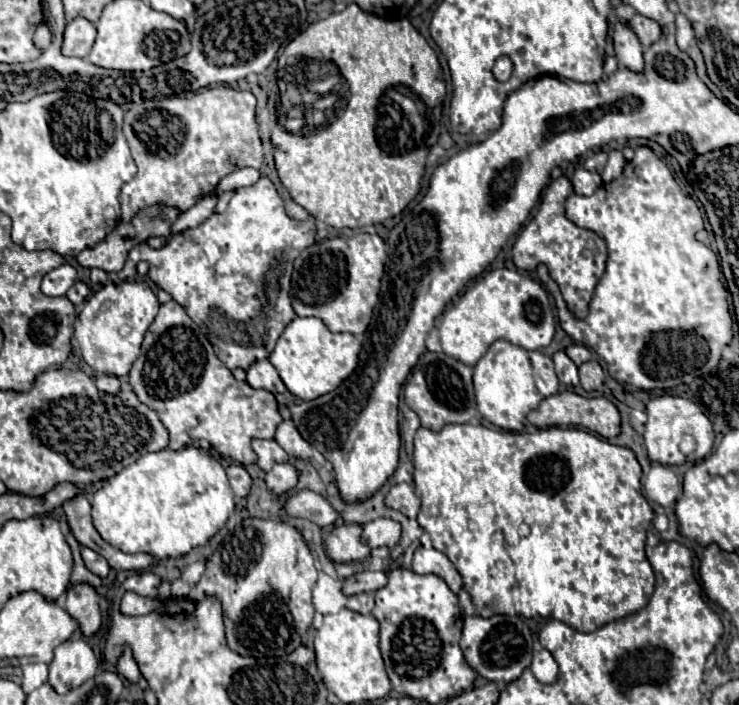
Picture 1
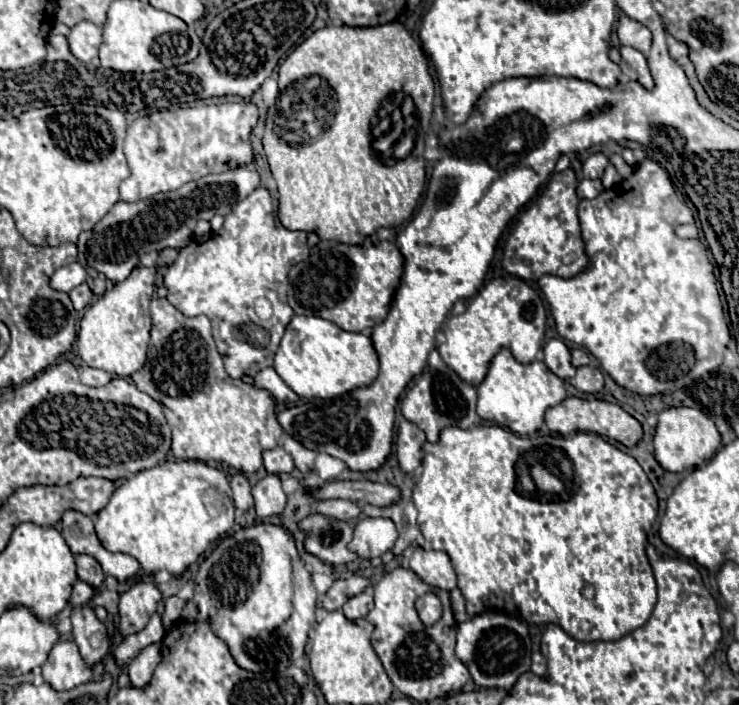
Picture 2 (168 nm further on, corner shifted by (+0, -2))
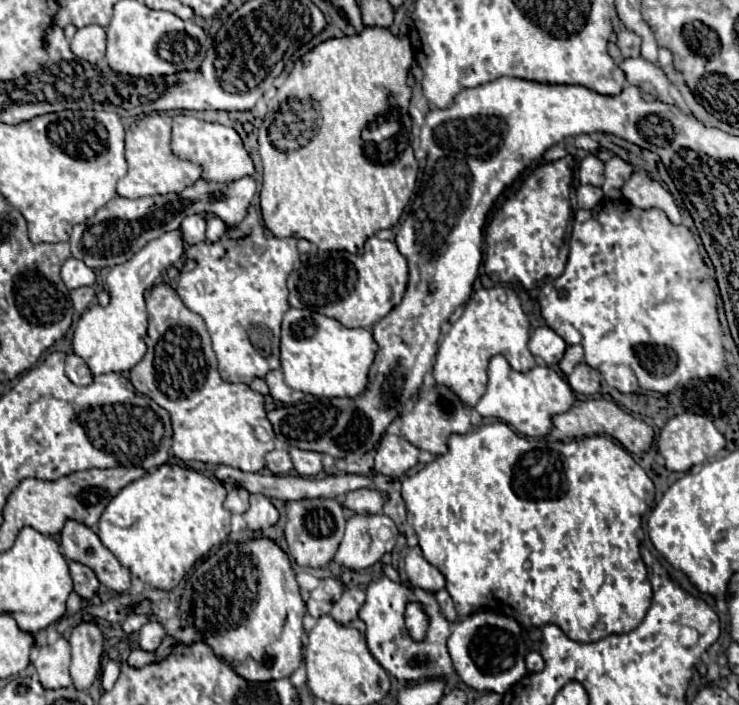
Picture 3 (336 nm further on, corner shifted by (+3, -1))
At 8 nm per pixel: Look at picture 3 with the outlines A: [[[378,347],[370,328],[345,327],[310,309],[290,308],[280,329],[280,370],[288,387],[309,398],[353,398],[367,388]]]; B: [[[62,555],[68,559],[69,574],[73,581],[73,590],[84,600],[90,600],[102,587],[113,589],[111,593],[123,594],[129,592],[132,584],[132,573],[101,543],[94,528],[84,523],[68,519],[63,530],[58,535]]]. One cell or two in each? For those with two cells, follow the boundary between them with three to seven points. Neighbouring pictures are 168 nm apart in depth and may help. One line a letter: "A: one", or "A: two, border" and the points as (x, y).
A: one
B: two, border (68, 560), (78, 560), (86, 564), (102, 586)

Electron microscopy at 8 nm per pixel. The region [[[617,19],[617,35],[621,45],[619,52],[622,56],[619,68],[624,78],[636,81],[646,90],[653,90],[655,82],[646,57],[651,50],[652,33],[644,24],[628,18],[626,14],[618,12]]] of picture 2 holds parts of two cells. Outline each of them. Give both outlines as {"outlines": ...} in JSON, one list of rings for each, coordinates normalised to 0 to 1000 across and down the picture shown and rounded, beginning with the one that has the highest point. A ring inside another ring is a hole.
{"outlines":[[[[836,17],[835,50],[840,65],[854,65],[873,79],[878,77],[882,61],[882,47],[871,34],[850,26],[847,20]]],[[[840,65],[838,71],[842,79],[838,96],[843,102],[844,111],[861,115],[874,128],[884,128],[886,116],[877,94],[876,81],[854,65]]]]}

